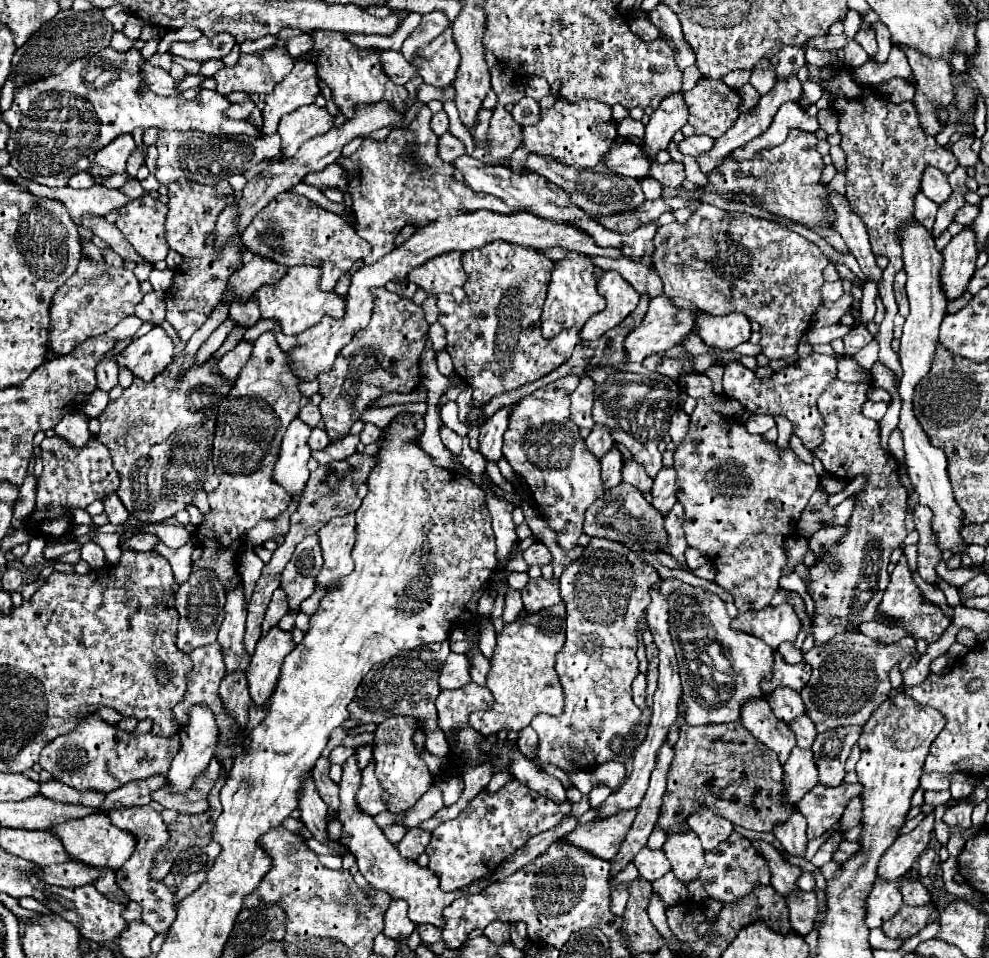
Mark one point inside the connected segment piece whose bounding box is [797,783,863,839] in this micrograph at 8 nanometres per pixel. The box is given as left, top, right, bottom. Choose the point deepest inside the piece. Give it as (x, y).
(823, 806)

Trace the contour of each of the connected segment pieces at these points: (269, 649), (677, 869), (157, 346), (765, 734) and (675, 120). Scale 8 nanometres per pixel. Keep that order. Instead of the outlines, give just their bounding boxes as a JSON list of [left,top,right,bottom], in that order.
[[247,627,295,705],[663,831,705,885],[117,327,173,381],[741,697,795,765],[645,91,689,159]]

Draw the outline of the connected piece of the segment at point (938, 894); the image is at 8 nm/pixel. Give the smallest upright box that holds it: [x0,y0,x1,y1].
[881,863,945,939]

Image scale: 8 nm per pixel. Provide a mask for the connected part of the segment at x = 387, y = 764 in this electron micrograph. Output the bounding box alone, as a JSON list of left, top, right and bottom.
[373,715,433,813]

